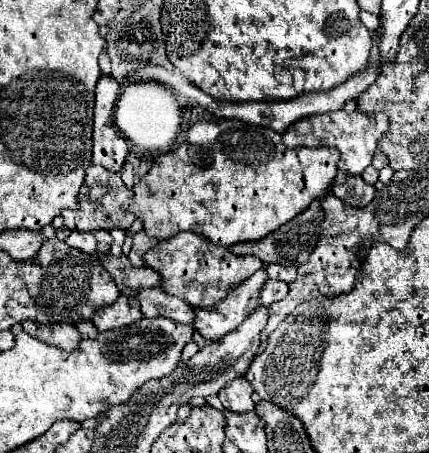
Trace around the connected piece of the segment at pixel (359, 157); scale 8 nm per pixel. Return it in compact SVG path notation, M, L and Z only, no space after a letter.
M344 109L340 111L330 111L322 115L310 115L304 119L298 119L294 125L290 125L282 133L282 141L294 149L294 147L320 147L320 145L334 145L340 151L340 171L346 175L362 175L362 171L372 163L372 155L378 147L380 137L388 131L388 117L384 113L374 113L366 115L360 111L346 113Z

